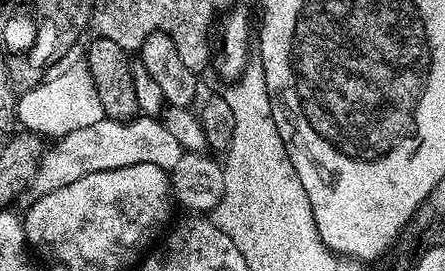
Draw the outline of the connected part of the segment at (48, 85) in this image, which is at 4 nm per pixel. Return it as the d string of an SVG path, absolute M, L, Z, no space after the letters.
M78 61L71 67L63 66L59 75L51 74L35 87L21 92L16 99L16 119L23 123L27 132L57 141L75 129L96 125L96 121L106 118L104 105L100 105L100 93L96 93L96 81L92 81L90 67Z

